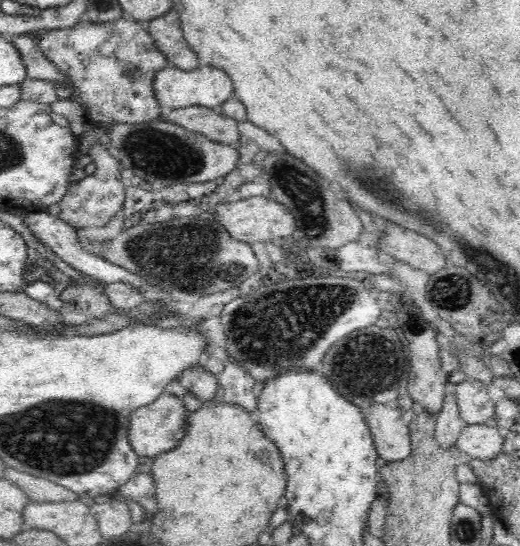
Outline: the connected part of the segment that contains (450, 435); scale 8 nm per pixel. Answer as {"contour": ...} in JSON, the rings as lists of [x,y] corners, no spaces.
{"contour":[[[447,382],[445,398],[442,409],[437,413],[435,427],[435,440],[442,450],[450,449],[457,445],[463,427],[467,425],[458,413],[458,406],[454,399],[454,385]]]}

